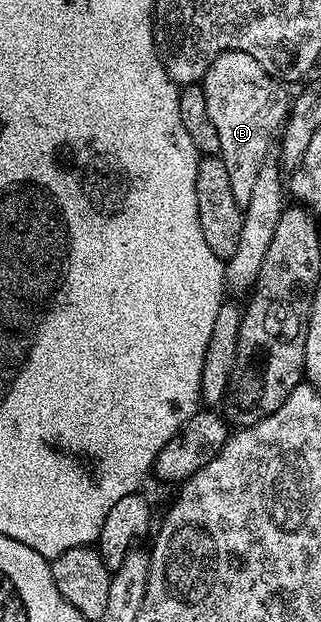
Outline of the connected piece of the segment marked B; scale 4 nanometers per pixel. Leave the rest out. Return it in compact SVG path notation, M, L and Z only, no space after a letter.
M225 52L208 66L201 81L204 98L208 98L208 114L216 134L220 134L220 155L228 166L228 179L232 181L232 198L245 205L260 174L260 166L267 163L270 143L275 143L285 125L292 96L287 85L276 80L252 58L243 52Z

